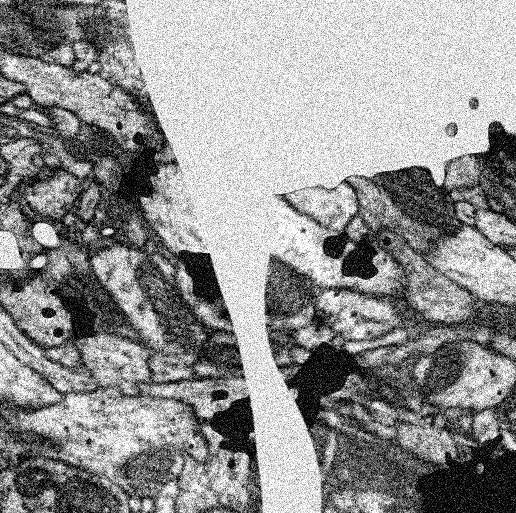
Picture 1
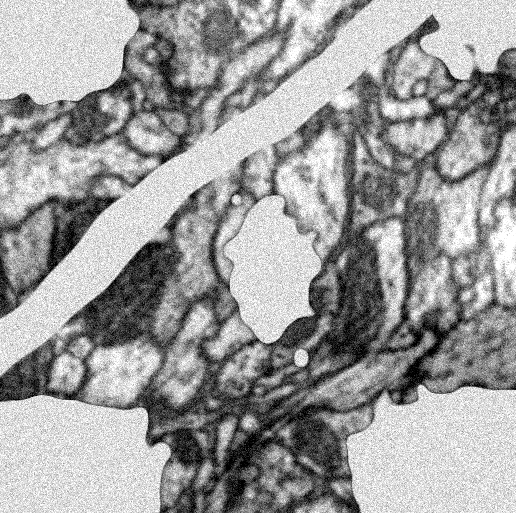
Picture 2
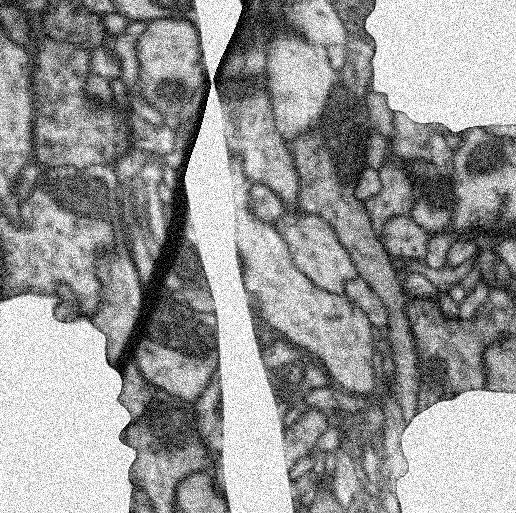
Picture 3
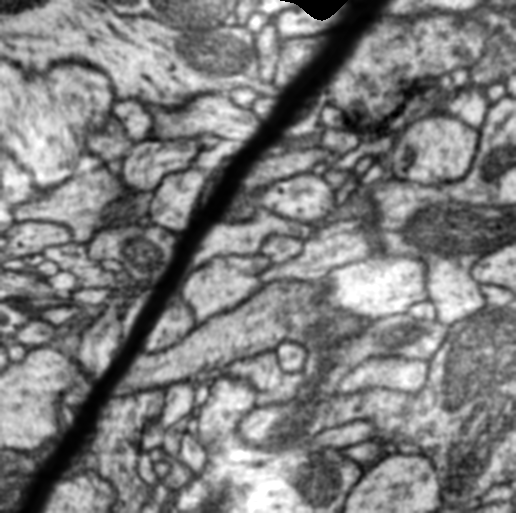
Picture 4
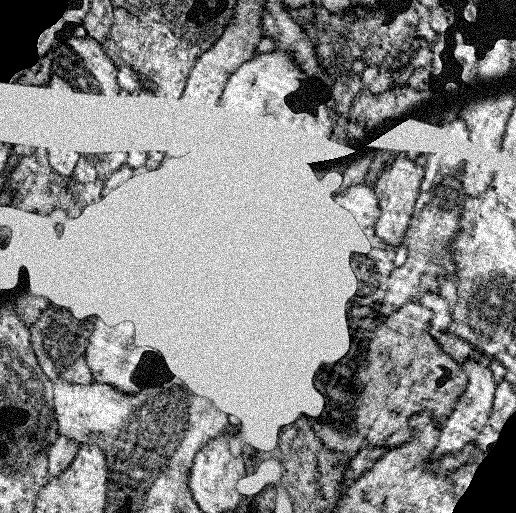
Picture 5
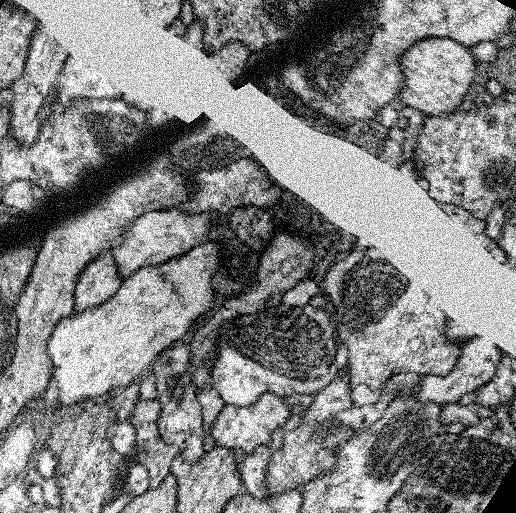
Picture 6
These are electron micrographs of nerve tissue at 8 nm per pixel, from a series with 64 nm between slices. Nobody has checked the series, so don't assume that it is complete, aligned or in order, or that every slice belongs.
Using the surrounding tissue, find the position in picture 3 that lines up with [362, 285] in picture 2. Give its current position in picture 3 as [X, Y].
[174, 328]

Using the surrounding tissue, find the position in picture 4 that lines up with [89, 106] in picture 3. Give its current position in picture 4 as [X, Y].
[402, 72]

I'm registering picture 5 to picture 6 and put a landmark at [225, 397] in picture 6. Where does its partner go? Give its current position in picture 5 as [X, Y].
[367, 187]

